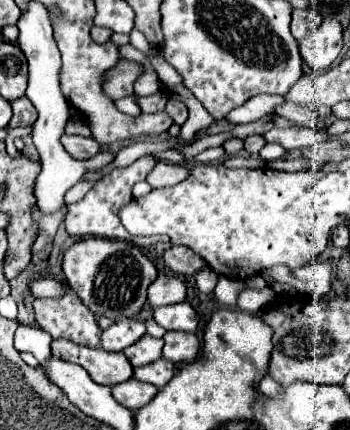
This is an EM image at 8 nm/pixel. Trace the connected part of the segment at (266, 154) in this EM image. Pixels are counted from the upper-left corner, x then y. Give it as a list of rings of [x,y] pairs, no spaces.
[[[266,144],[262,150],[260,150],[260,156],[264,160],[276,160],[276,158],[282,158],[286,154],[286,150],[280,146],[280,144]]]

